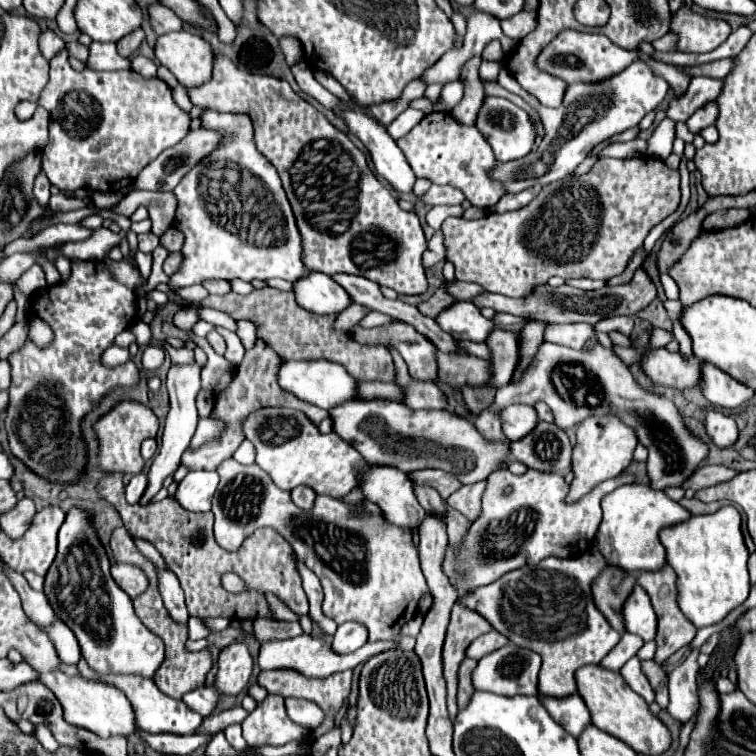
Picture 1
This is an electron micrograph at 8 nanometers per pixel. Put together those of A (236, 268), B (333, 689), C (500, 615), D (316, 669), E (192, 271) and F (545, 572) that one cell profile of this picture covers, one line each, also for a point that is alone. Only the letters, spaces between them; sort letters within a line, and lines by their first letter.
A E
B
C F
D

